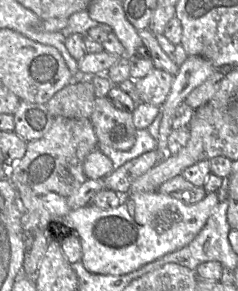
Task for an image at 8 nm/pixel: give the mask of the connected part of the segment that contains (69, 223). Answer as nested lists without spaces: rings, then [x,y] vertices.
[[[17,186],[16,191],[18,195],[20,196],[23,205],[27,211],[37,213],[39,218],[40,218],[40,228],[39,229],[48,229],[49,225],[51,224],[52,227],[59,228],[59,232],[65,231],[66,233],[71,233],[72,235],[75,234],[81,243],[82,247],[82,258],[81,258],[81,263],[84,265],[84,267],[91,273],[94,274],[103,274],[103,275],[123,275],[123,274],[128,274],[132,271],[135,271],[142,266],[144,266],[147,263],[150,263],[152,261],[155,261],[156,259],[170,253],[176,250],[179,250],[189,244],[196,236],[197,234],[202,230],[204,225],[206,224],[209,216],[212,214],[213,210],[219,203],[218,197],[216,195],[216,192],[210,192],[206,193],[205,197],[195,203],[195,204],[185,204],[182,201],[173,198],[171,196],[168,196],[166,194],[160,193],[158,190],[154,191],[148,191],[148,192],[137,192],[137,193],[127,193],[126,195],[122,195],[122,201],[121,203],[112,209],[100,209],[97,207],[94,207],[90,204],[77,208],[77,209],[71,209],[71,211],[66,215],[66,216],[56,216],[51,214],[42,204],[42,201],[40,199],[39,195],[36,195],[29,187],[27,186]]]

